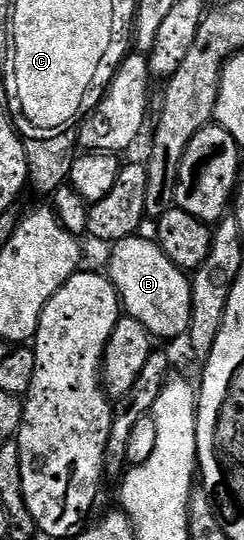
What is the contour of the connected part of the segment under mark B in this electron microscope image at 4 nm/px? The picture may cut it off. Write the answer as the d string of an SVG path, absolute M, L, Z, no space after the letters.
M144 235L128 236L112 245L109 256L109 281L117 288L124 315L135 318L149 331L150 337L177 340L191 326L191 290L193 285L186 269L175 266L157 245L156 239L144 240Z

